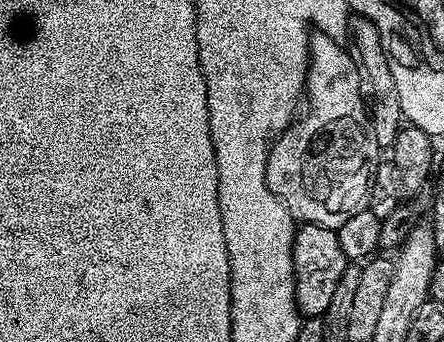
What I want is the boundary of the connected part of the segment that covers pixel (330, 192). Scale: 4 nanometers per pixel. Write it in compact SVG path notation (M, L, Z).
M312 35L311 62L307 65L305 111L286 132L280 132L274 137L267 154L267 185L279 202L304 224L316 224L336 230L350 216L368 207L373 165L381 155L371 129L371 120L367 116L367 107L363 104L359 66L355 63L354 55L346 47L343 49L343 46L331 36Z

